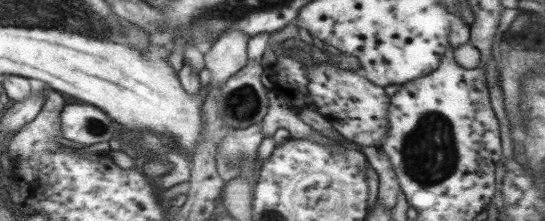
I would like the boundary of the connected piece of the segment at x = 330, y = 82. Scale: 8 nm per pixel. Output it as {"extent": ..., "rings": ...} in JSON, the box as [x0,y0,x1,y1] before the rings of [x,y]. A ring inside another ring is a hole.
{"extent":[305,62,390,147],"rings":[[[309,62],[305,66],[309,67],[308,91],[319,108],[318,112],[332,123],[332,128],[352,142],[380,147],[390,128],[390,99],[385,94],[385,88],[371,85],[371,81],[359,75],[361,72],[343,69],[331,62]]]}

